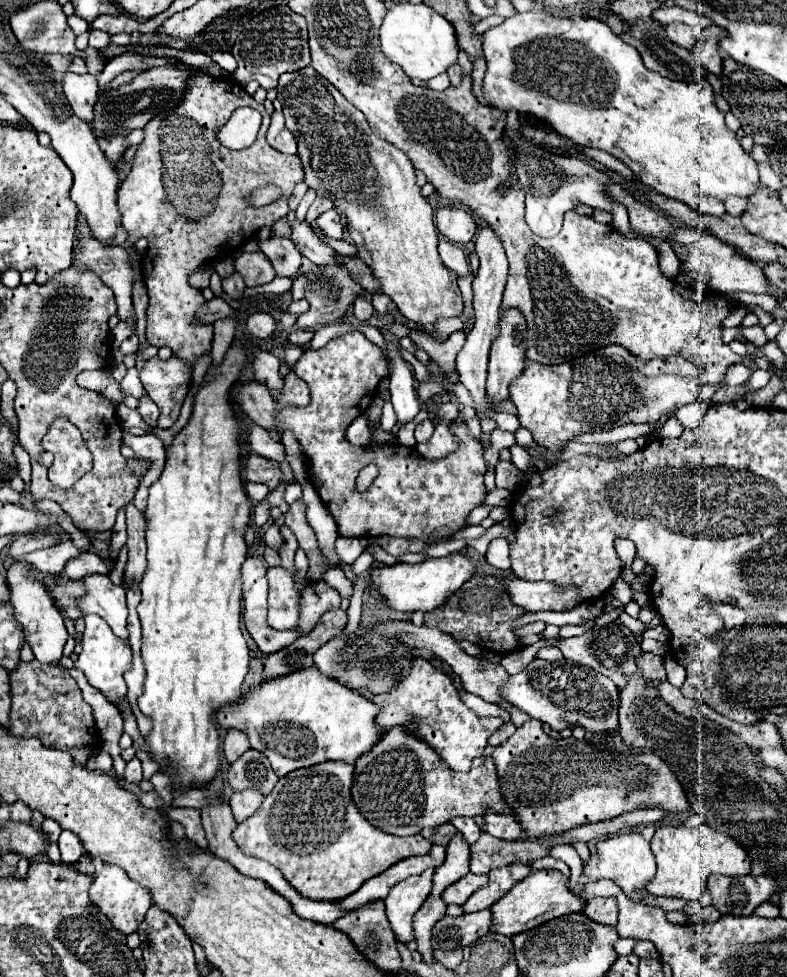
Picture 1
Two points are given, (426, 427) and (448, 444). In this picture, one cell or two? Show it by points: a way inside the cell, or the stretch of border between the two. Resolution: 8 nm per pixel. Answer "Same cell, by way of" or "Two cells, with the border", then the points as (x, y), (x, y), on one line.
Two cells, with the border (418, 443), (425, 443), (431, 439), (431, 436), (433, 435), (436, 426), (436, 422)

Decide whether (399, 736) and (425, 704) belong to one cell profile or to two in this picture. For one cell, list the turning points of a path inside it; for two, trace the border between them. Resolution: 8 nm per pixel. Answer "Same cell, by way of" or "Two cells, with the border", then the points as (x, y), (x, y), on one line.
Two cells, with the border (384, 733), (387, 733), (395, 726), (406, 725), (413, 734), (428, 742), (451, 770), (460, 773), (469, 772), (472, 761), (477, 756), (483, 755)

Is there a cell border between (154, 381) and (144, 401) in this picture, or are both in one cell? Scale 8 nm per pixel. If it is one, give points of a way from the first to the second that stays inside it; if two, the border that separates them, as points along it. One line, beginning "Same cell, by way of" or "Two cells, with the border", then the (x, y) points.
Two cells, with the border (147, 394), (151, 397), (151, 400), (153, 400), (153, 402), (155, 402), (155, 404), (159, 406), (160, 416), (157, 424), (158, 427)

